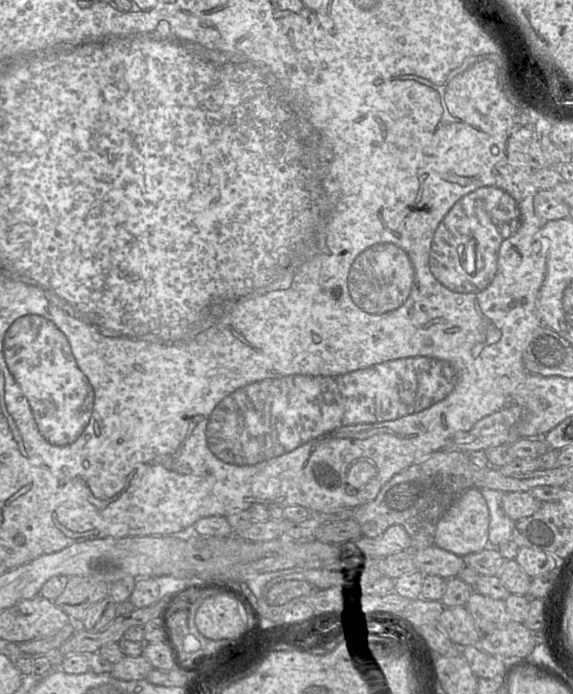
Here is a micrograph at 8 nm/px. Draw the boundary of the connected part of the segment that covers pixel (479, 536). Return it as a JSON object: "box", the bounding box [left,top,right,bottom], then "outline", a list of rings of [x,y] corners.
{"box":[434,487,490,556],"outline":[[[470,487],[453,502],[436,525],[434,544],[458,556],[479,552],[489,545],[490,514],[481,489]]]}

